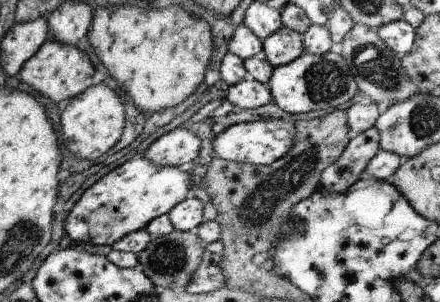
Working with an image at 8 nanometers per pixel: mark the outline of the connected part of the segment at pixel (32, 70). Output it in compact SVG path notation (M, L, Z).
M46 39L37 51L29 58L17 73L17 78L33 87L39 95L49 99L51 103L73 98L84 89L91 86L94 67L87 54L75 45L63 45L55 39Z

